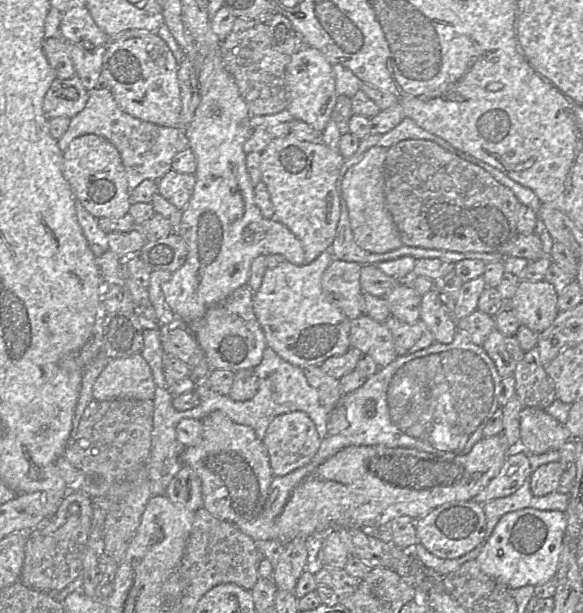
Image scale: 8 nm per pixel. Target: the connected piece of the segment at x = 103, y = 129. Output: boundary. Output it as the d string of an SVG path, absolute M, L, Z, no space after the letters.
M107 88L89 90L85 107L70 119L66 132L57 140L64 152L71 141L84 134L96 134L107 139L118 150L126 173L130 192L143 180L158 180L172 169L176 154L189 147L185 128L165 127L143 121L123 111Z

